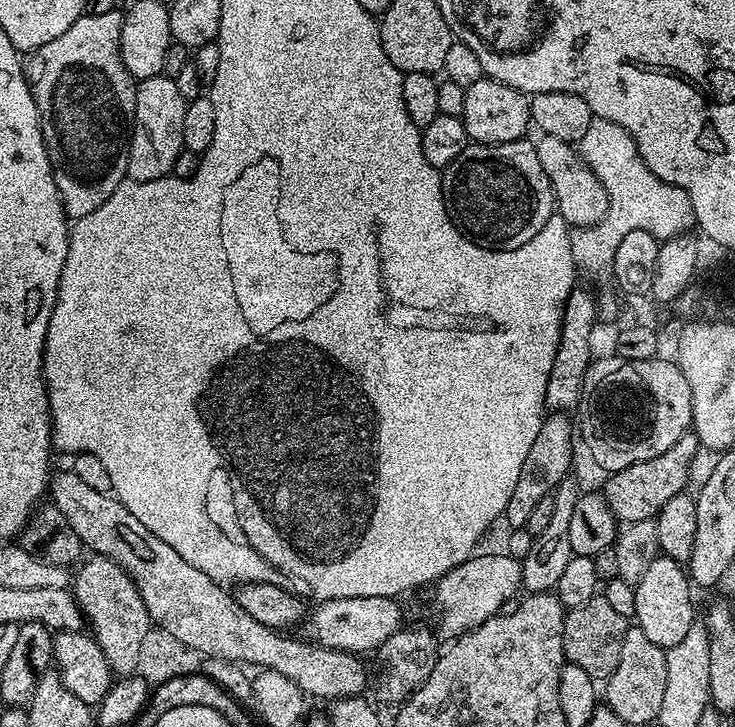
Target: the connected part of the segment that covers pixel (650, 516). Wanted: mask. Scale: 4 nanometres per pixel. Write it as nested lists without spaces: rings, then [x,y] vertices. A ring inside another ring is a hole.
[[[689,431],[666,450],[666,454],[658,454],[658,458],[650,458],[646,462],[638,462],[634,466],[626,466],[622,470],[611,473],[607,477],[602,495],[607,500],[610,510],[616,515],[621,525],[643,520],[655,520],[656,516],[670,502],[670,498],[681,495],[688,484],[688,475],[692,472],[692,463],[696,460],[696,451],[702,445],[695,432]]]

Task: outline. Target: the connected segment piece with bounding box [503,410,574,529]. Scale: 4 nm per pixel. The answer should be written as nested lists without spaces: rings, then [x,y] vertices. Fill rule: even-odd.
[[[560,410],[545,415],[542,426],[538,430],[538,438],[534,438],[534,446],[530,446],[530,454],[526,454],[526,462],[522,462],[522,474],[518,474],[518,482],[514,485],[514,494],[510,494],[510,502],[506,502],[503,519],[508,520],[507,527],[523,528],[530,518],[530,510],[542,502],[542,498],[552,496],[556,487],[563,480],[569,479],[572,468],[572,436],[574,440],[574,424],[567,420]]]

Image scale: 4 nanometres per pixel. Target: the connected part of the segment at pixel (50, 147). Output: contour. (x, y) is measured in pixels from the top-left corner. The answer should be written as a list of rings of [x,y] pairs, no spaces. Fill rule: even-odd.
[[[119,7],[110,10],[110,14],[82,15],[76,19],[74,26],[70,26],[70,30],[66,30],[66,34],[53,38],[50,42],[46,42],[46,46],[38,46],[33,52],[27,53],[22,64],[24,76],[28,80],[28,89],[34,98],[34,106],[38,108],[38,114],[40,115],[40,129],[42,130],[44,145],[48,151],[48,157],[52,163],[54,182],[58,186],[58,194],[62,198],[64,213],[70,218],[79,218],[90,214],[90,210],[98,210],[98,206],[102,206],[102,202],[106,202],[106,198],[110,198],[110,194],[114,194],[114,190],[118,190],[118,186],[126,179],[128,174],[128,151],[132,141],[132,123],[136,117],[134,106],[136,105],[137,81],[132,79],[122,62],[120,35],[122,34],[123,21],[124,12]]]

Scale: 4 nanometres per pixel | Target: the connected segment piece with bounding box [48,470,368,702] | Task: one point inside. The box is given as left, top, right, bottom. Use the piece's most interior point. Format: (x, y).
(200, 613)

